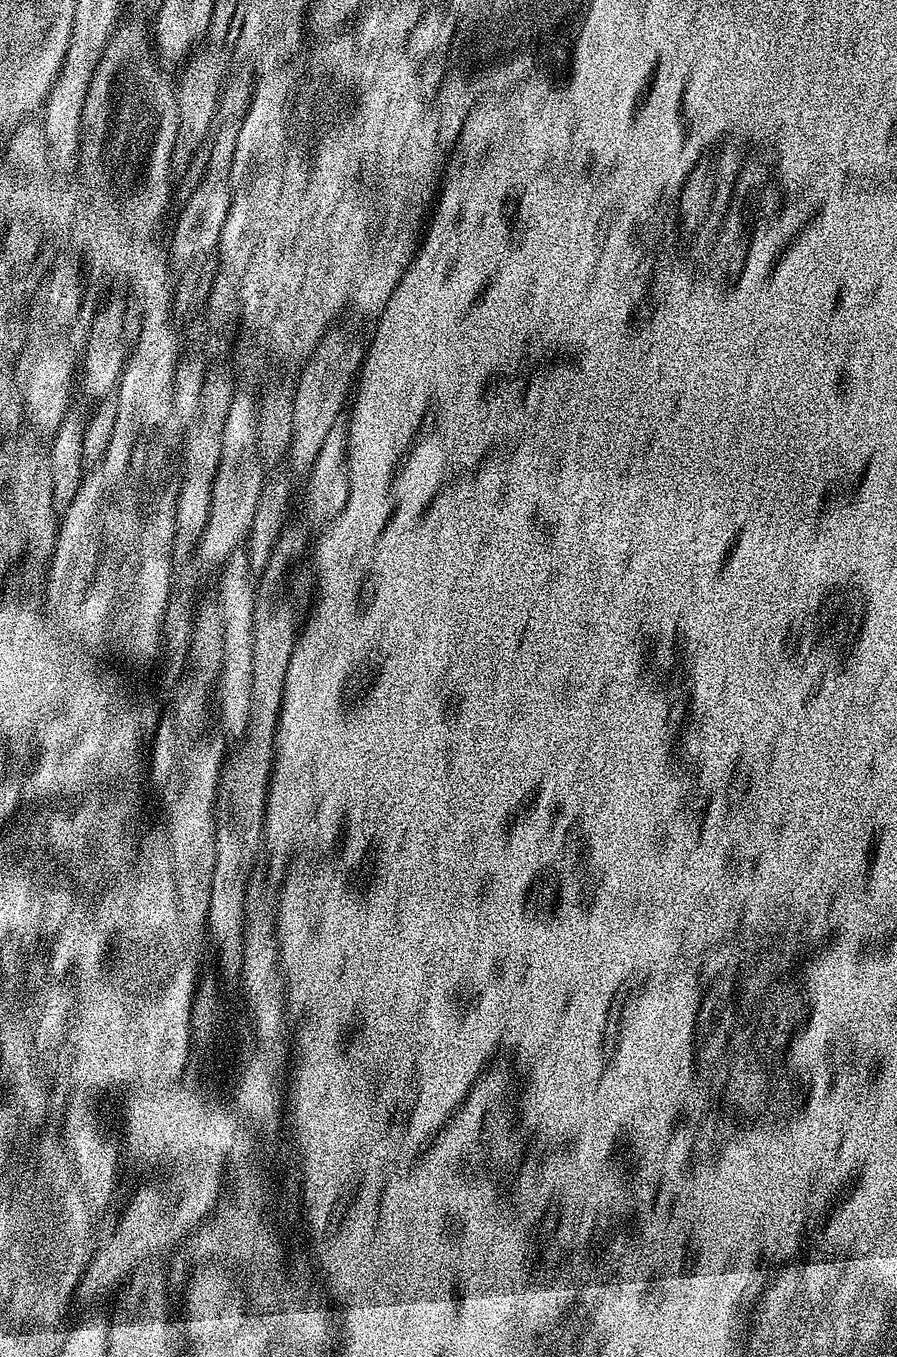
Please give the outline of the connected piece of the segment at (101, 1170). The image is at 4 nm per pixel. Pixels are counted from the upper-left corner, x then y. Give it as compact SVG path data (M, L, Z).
M72 1104L65 1110L62 1143L89 1205L96 1210L106 1207L116 1192L116 1171L120 1168L121 1153L118 1151L117 1141L115 1144L108 1137L107 1130L100 1125L99 1114L90 1105Z

